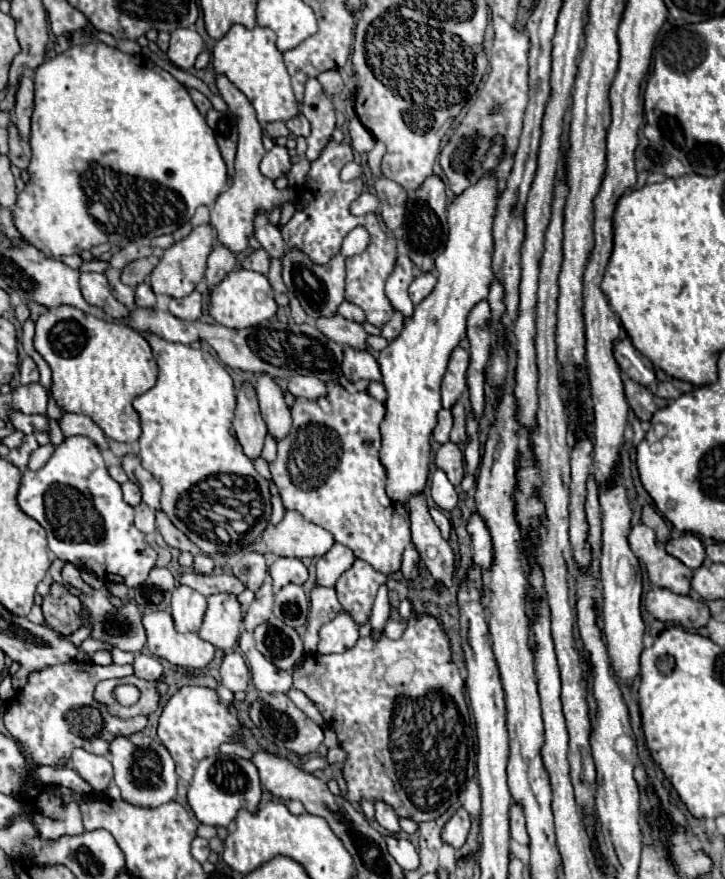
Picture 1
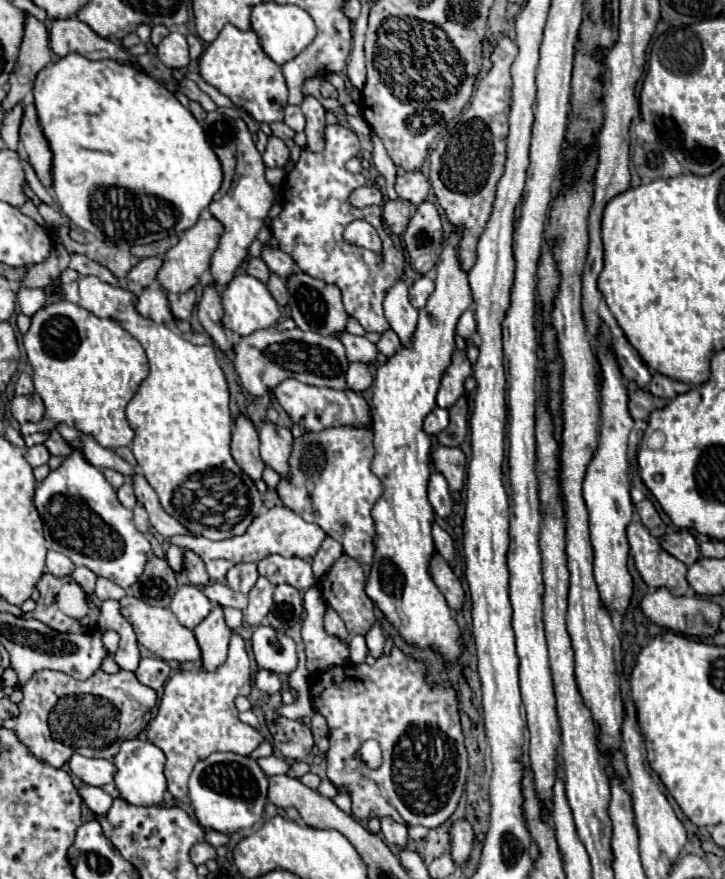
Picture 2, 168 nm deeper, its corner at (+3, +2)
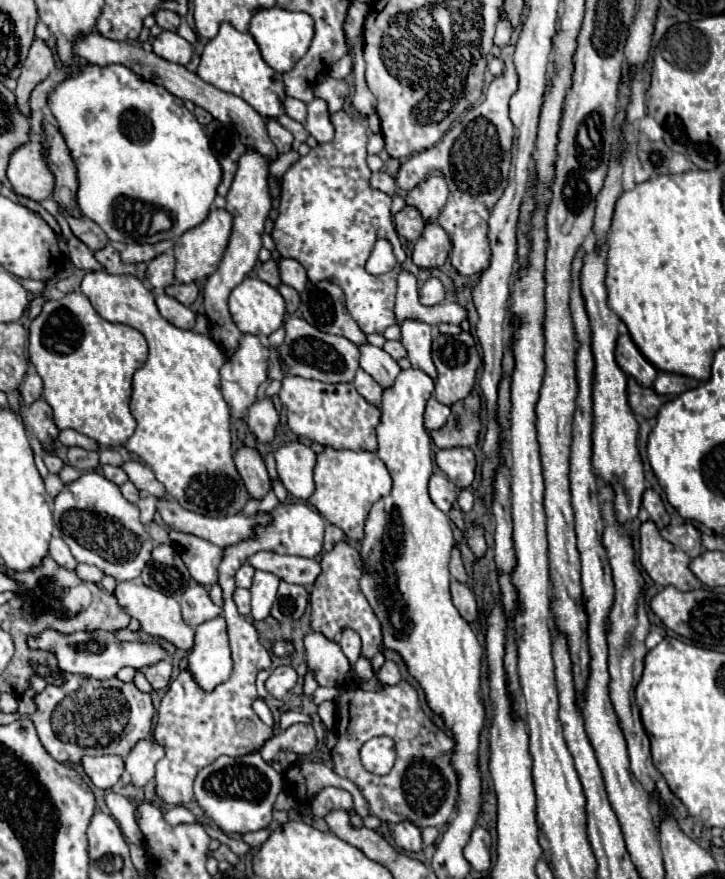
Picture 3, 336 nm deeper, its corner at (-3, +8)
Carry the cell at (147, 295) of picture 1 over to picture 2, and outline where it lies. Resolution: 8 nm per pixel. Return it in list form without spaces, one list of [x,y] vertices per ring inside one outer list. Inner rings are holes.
[[[154,286],[146,288],[140,296],[138,296],[138,304],[136,304],[136,310],[154,320],[154,322],[162,322],[162,324],[168,324],[172,326],[174,324],[174,316],[172,316],[172,310],[170,310],[170,304],[168,304],[168,298],[164,292],[156,290]]]

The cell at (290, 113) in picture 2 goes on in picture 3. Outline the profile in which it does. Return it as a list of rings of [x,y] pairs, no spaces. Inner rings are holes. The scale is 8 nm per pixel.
[[[286,98],[284,100],[284,108],[286,108],[286,114],[290,118],[294,118],[296,122],[304,124],[306,122],[306,104],[302,100],[296,100],[296,98]]]

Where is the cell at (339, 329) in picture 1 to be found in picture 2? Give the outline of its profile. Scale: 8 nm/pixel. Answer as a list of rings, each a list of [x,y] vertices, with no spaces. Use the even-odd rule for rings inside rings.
[[[346,332],[346,334],[340,334],[340,342],[346,348],[348,362],[362,362],[362,364],[374,364],[376,362],[376,356],[378,356],[376,344],[368,342],[366,338],[352,336]]]

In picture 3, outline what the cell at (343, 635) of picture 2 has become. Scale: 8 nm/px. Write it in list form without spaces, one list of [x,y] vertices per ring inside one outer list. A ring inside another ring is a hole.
[[[344,628],[344,632],[340,632],[340,636],[338,636],[338,644],[342,646],[342,650],[348,656],[350,664],[354,664],[360,656],[360,646],[362,646],[360,636],[356,632],[352,632],[350,628]]]

